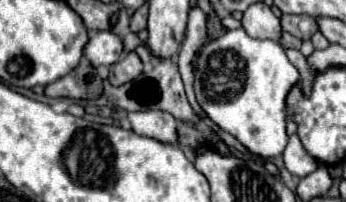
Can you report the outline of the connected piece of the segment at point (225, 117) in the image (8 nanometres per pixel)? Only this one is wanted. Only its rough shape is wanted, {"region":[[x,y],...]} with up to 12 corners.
{"region":[[227,31],[201,49],[195,97],[251,153],[287,145],[283,47]]}

